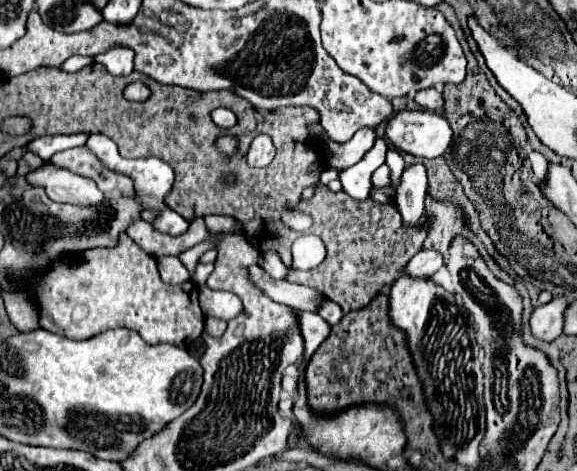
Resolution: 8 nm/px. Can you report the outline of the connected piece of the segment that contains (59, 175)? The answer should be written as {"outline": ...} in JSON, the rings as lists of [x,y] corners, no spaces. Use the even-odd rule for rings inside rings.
{"outline":[[[44,161],[42,167],[30,171],[26,181],[32,187],[42,187],[52,201],[72,205],[98,205],[104,201],[102,191],[92,179],[74,175],[72,171],[56,167],[50,161]]]}

